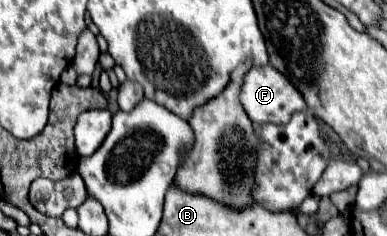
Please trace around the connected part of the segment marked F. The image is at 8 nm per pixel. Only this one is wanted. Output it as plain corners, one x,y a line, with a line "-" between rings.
270,64
248,70
248,74
244,76
240,102
254,124
268,124
268,122
286,124
294,112
300,112
306,108
306,100
300,94
300,90

